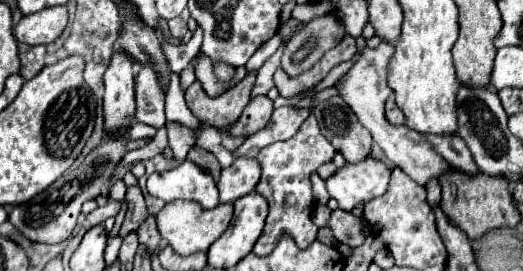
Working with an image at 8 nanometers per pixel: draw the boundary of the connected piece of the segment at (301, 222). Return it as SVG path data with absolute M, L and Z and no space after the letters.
M309 115L305 123L301 125L301 129L297 131L297 135L293 135L289 141L279 141L279 143L265 147L257 155L257 161L263 167L263 175L255 191L267 199L269 215L267 215L265 229L253 247L255 255L269 255L277 247L283 235L291 235L299 249L307 249L315 241L317 225L311 221L311 211L313 211L311 175L323 163L333 161L335 153L337 153L335 147L321 135L317 119Z

